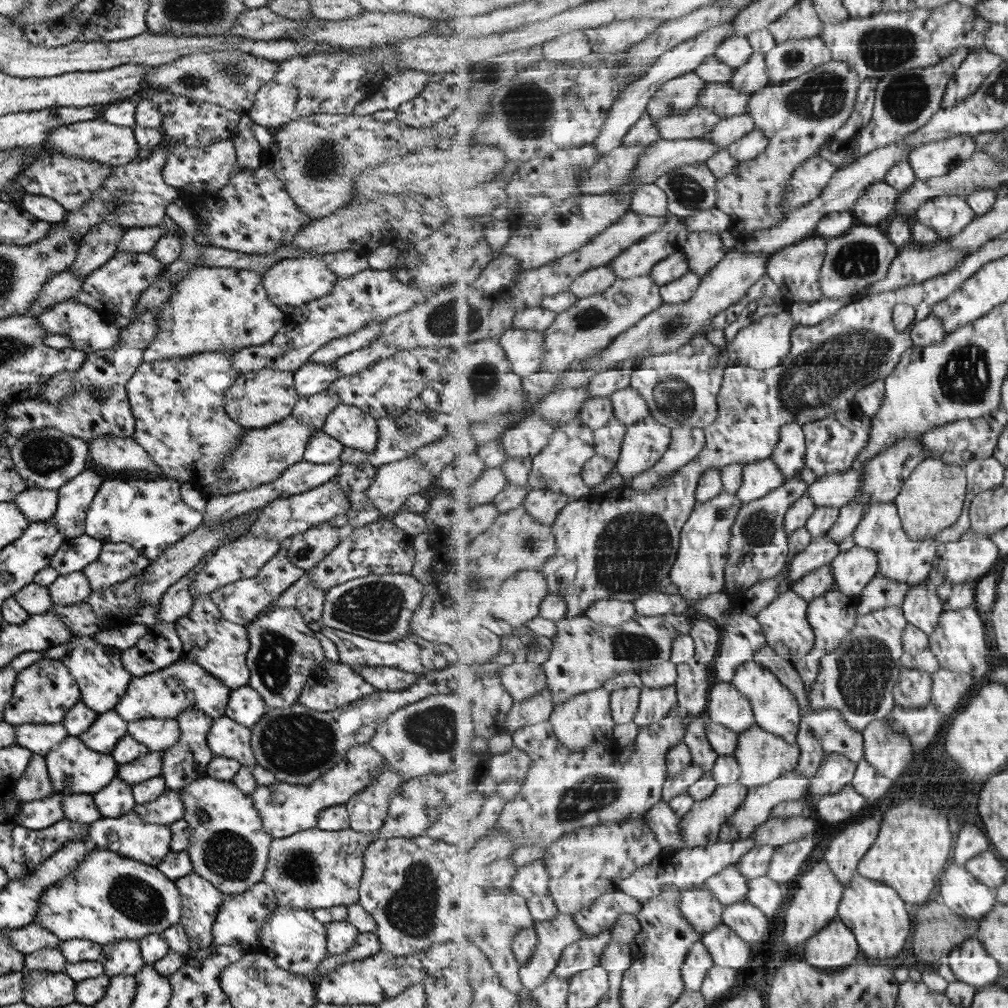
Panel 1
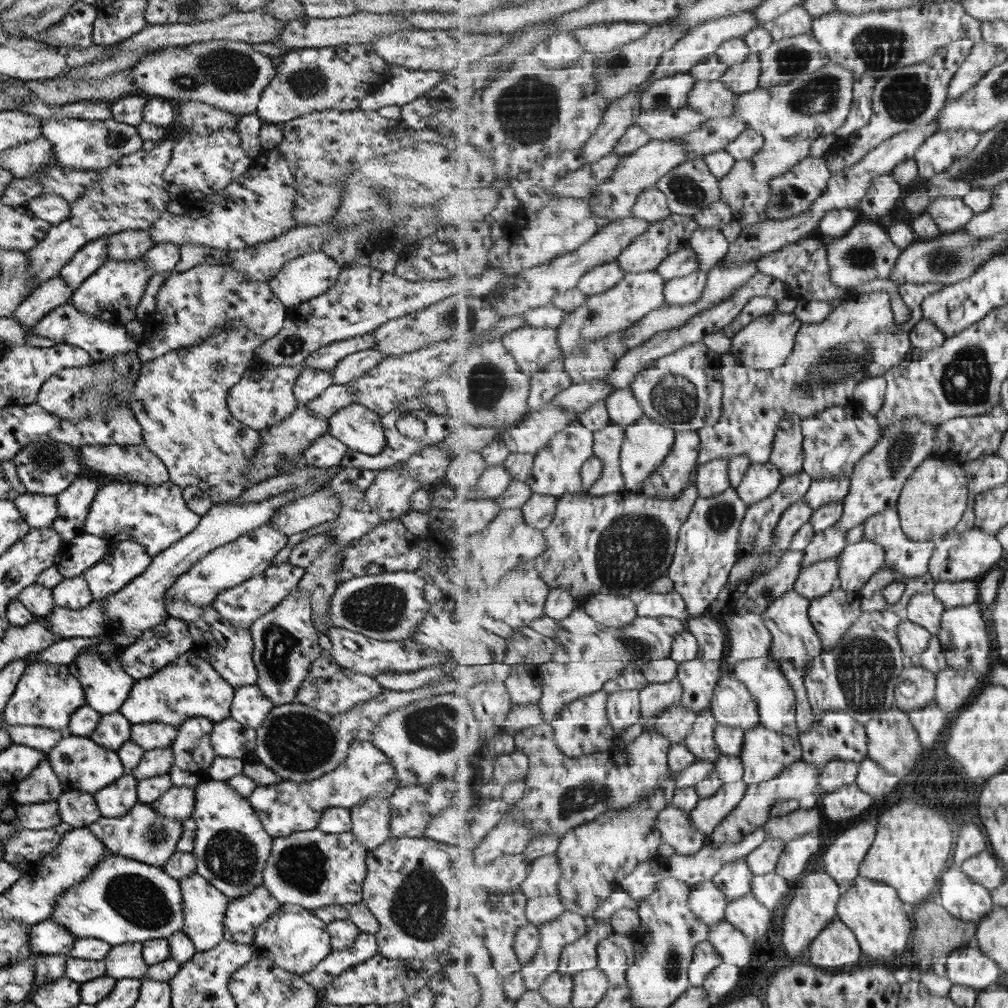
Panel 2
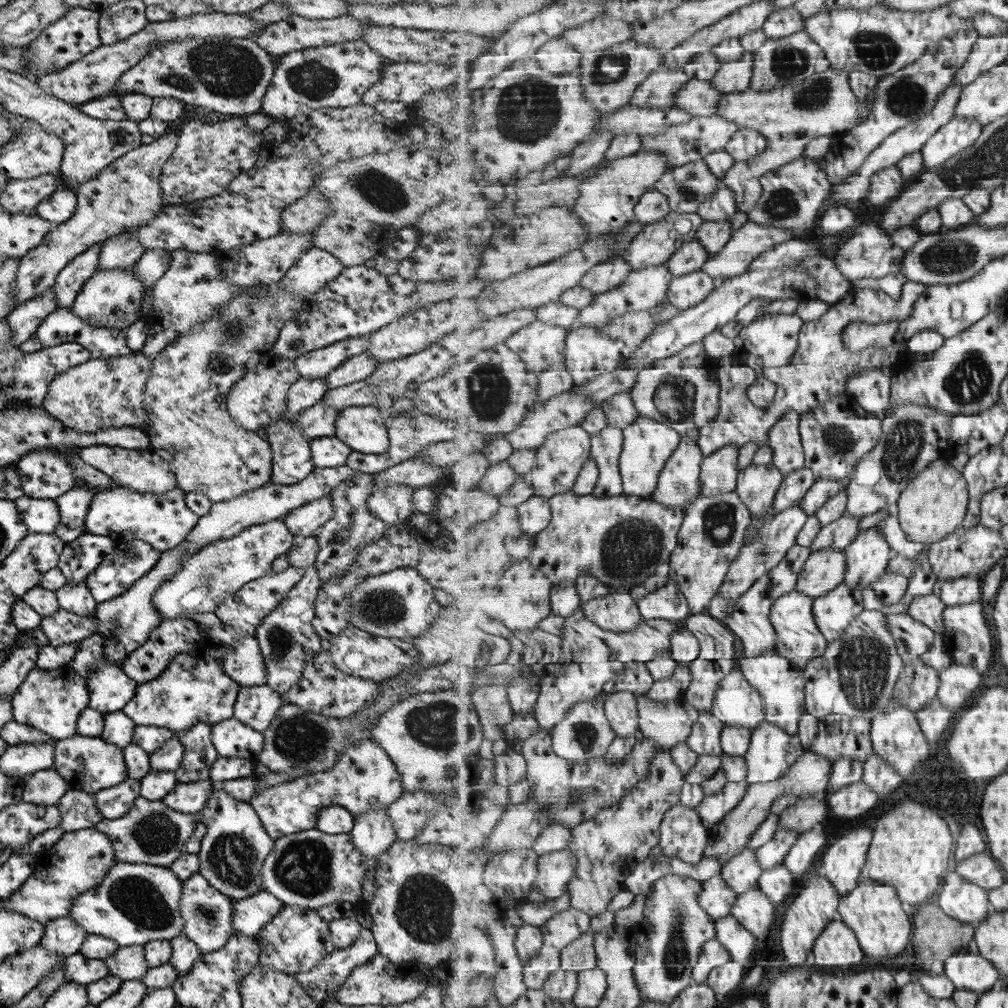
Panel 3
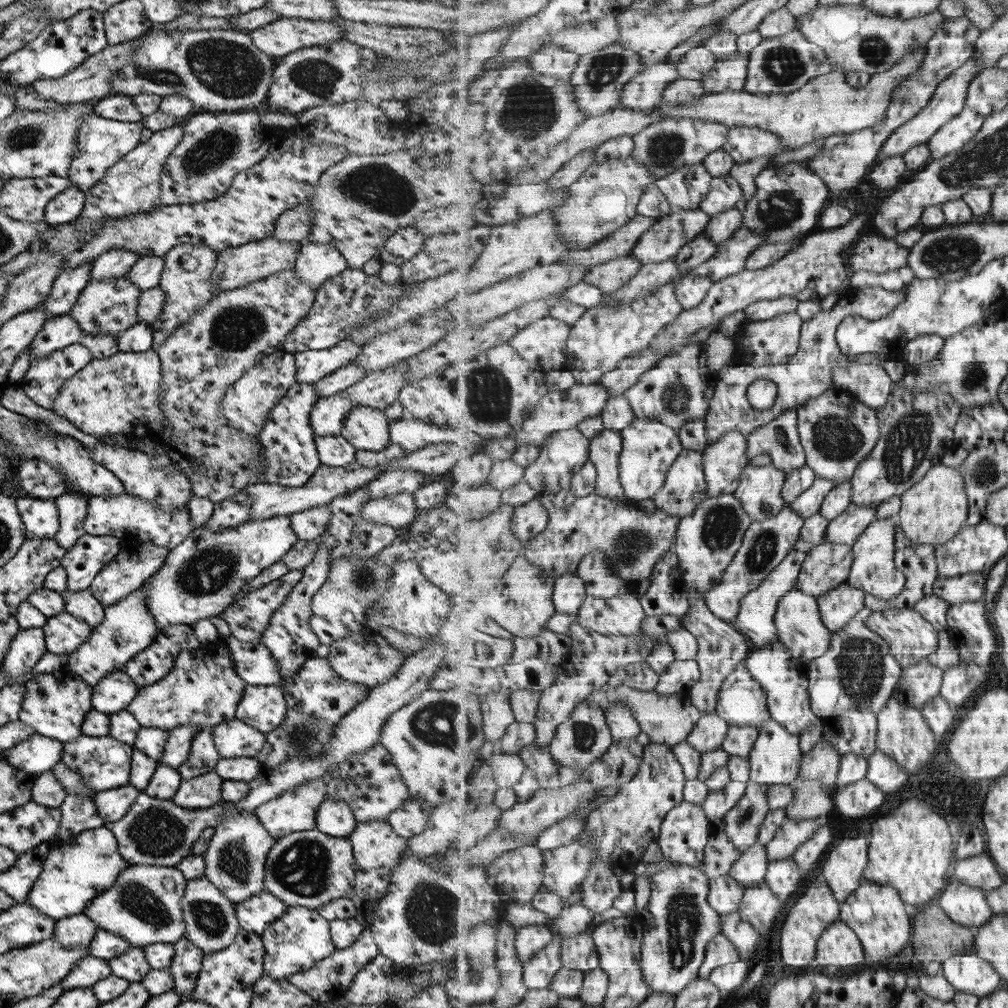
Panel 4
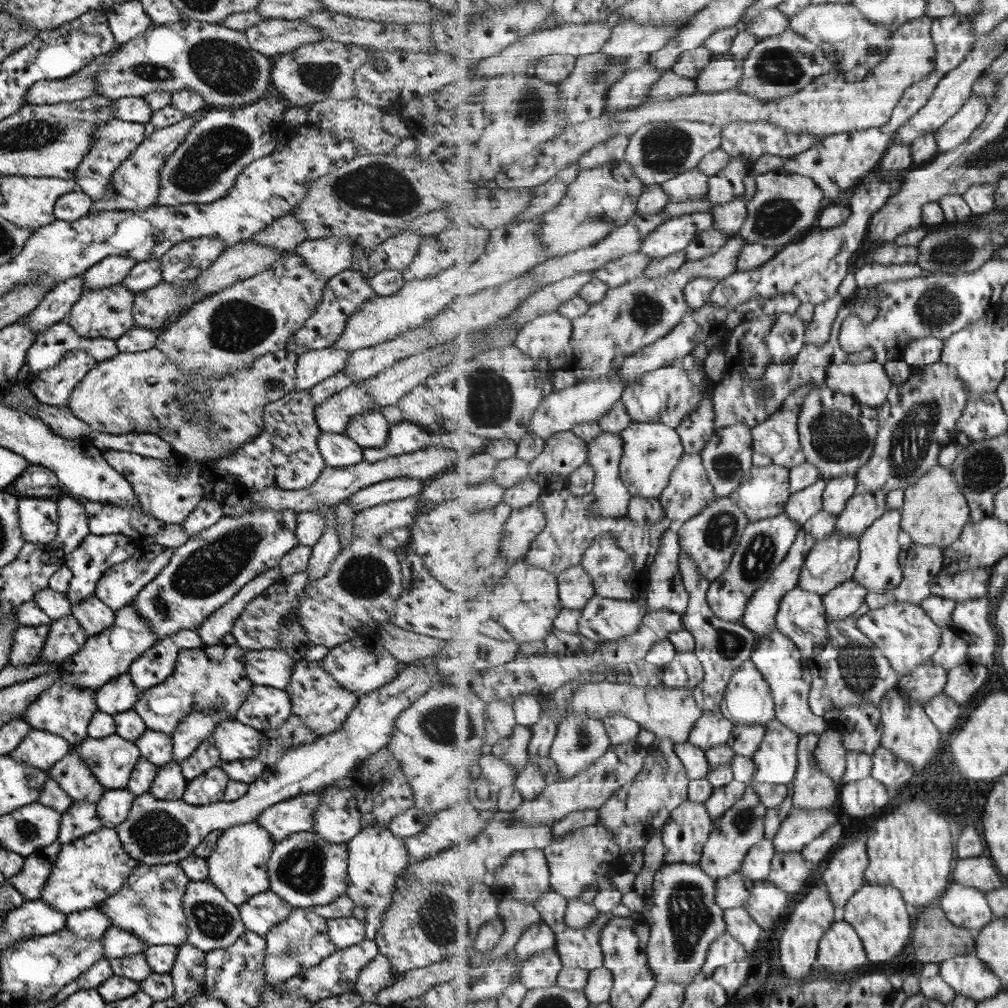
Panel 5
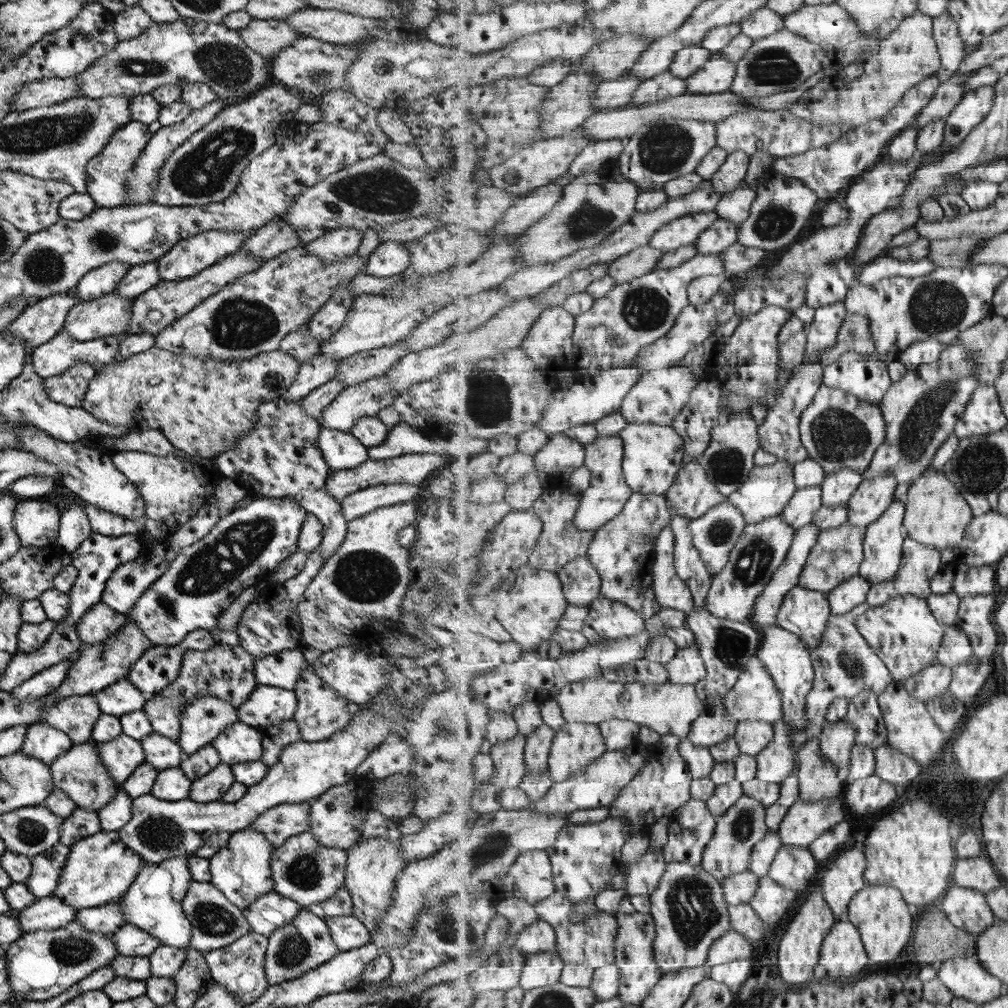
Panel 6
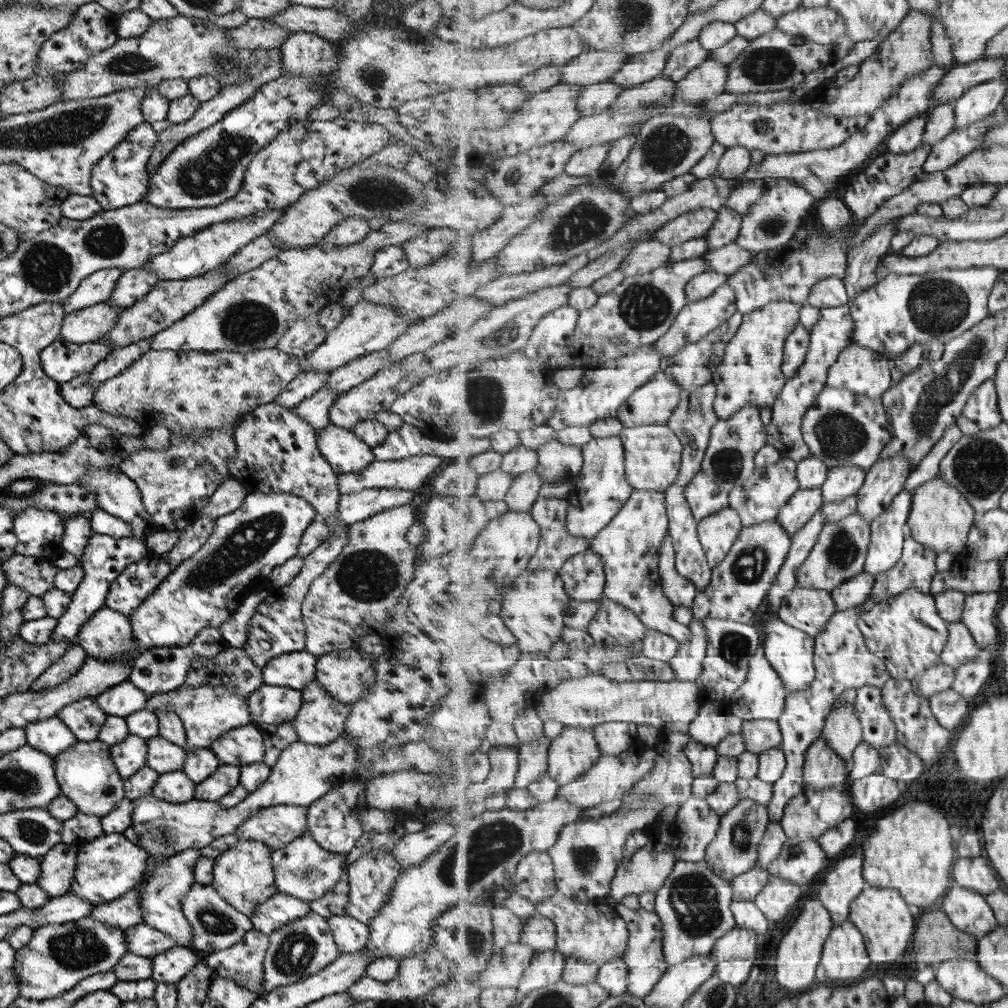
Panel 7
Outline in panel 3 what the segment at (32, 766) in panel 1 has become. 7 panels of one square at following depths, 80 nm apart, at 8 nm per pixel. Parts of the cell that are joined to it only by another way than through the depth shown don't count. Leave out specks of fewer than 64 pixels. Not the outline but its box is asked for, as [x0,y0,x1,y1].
[20,767,67,806]

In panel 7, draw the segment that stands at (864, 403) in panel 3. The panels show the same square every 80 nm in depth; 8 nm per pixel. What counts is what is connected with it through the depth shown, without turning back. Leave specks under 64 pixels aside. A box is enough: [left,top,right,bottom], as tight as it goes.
[828,344,891,399]

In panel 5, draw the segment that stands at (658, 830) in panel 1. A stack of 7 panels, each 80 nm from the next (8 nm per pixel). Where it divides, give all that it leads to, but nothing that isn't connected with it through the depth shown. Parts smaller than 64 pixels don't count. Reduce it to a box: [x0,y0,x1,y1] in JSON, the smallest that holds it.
[662,801,714,865]

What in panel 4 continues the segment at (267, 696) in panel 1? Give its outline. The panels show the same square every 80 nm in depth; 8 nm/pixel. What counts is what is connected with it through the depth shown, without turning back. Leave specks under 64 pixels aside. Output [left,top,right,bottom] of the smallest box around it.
[260,543,329,686]

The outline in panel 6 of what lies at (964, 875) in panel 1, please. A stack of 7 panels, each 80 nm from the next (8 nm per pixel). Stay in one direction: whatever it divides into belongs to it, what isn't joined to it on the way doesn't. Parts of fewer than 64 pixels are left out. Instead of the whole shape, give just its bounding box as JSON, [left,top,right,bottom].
[941,884,996,936]

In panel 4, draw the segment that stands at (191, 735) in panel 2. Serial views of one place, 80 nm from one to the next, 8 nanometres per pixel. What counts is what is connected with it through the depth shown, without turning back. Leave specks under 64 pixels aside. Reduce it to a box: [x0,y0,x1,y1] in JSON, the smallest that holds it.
[177,729,219,781]

